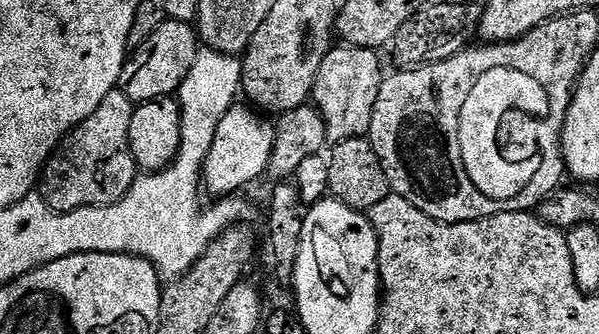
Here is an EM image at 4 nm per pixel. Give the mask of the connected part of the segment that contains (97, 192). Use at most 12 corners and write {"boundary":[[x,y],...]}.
{"boundary":[[117,87],[64,137],[37,192],[54,213],[133,187],[136,102]]}

